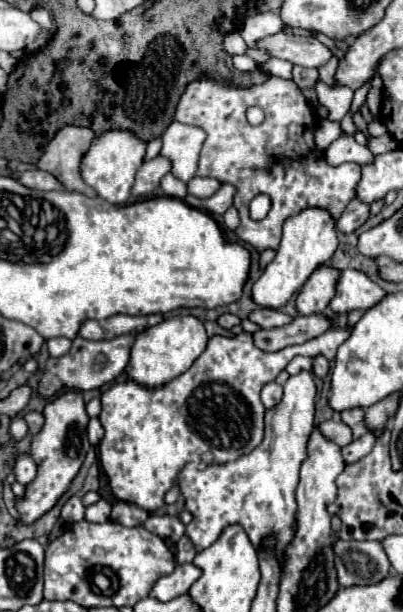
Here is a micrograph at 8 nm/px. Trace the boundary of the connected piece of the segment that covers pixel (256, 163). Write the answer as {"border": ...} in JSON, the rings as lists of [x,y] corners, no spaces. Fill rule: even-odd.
{"border":[[[199,77],[185,87],[175,109],[175,119],[201,127],[207,133],[197,175],[213,177],[237,189],[233,197],[233,207],[241,217],[237,237],[257,251],[279,247],[283,221],[291,213],[299,213],[307,205],[327,205],[335,213],[335,219],[339,219],[347,203],[357,195],[361,167],[357,163],[343,163],[339,167],[327,163],[325,153],[315,145],[317,115],[291,79],[269,77],[261,85],[241,87],[235,83],[223,85],[213,77]],[[253,105],[265,113],[261,125],[247,121],[247,109]],[[281,157],[285,157],[283,163]],[[261,193],[269,195],[271,209],[265,219],[253,221],[249,217],[249,203]]]}

